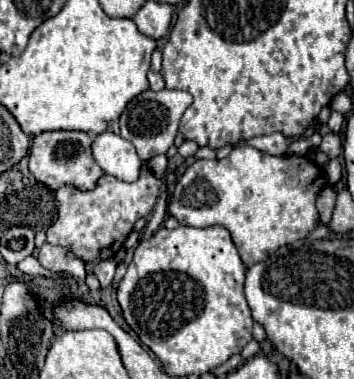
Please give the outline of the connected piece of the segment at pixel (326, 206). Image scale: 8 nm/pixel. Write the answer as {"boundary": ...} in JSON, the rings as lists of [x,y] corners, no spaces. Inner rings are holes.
{"boundary":[[[324,186],[322,194],[318,194],[318,202],[316,202],[316,206],[318,206],[318,226],[330,222],[334,204],[336,204],[336,192],[334,192],[334,188],[332,186]]]}

